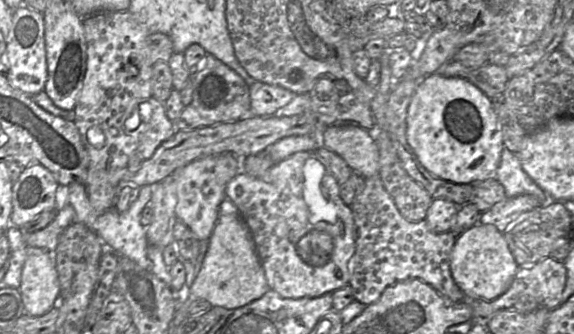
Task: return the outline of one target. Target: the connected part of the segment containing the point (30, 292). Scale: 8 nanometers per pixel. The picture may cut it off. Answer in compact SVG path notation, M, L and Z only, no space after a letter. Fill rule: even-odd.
M29 248L23 265L19 291L24 313L39 317L60 301L60 284L54 255L41 248Z

